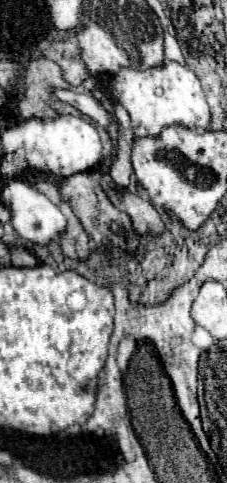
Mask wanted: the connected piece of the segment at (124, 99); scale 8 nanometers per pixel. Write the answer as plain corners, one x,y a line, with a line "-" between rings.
166,62
162,68
150,68
146,72
134,72
122,68
114,80
106,80
110,94
124,104
132,118
132,130
136,136
158,136
164,126
186,124
188,128
210,128
210,108
202,92
198,76
182,64

